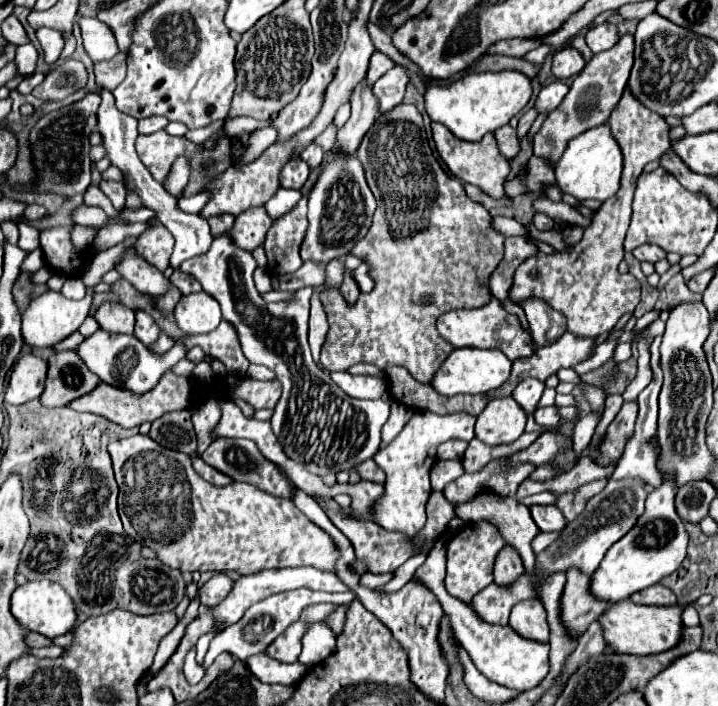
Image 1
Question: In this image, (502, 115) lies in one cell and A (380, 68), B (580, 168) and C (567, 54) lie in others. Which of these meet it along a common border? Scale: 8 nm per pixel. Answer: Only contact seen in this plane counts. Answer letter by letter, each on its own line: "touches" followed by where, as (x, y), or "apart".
A: apart
B: apart
C: apart

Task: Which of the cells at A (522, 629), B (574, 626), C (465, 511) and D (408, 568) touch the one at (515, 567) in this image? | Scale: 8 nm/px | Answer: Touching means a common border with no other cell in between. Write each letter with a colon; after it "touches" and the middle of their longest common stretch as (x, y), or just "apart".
A: apart
B: apart
C: touches (517, 554)
D: apart

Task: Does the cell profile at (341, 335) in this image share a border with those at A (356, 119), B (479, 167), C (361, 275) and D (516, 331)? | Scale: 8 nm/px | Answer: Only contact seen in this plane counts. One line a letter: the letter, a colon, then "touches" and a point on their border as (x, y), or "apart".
A: touches (365, 133)
B: touches (457, 178)
C: touches (371, 278)
D: touches (449, 311)

